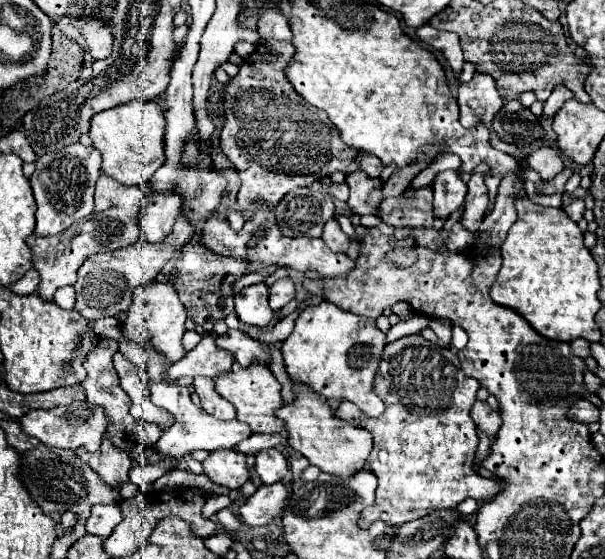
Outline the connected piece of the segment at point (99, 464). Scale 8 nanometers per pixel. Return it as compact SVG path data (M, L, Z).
M105 439L101 443L101 449L95 453L89 453L85 447L79 447L77 455L95 471L99 471L103 481L111 487L117 487L121 481L127 481L129 477L129 469L131 469L129 453L115 447L109 439Z

